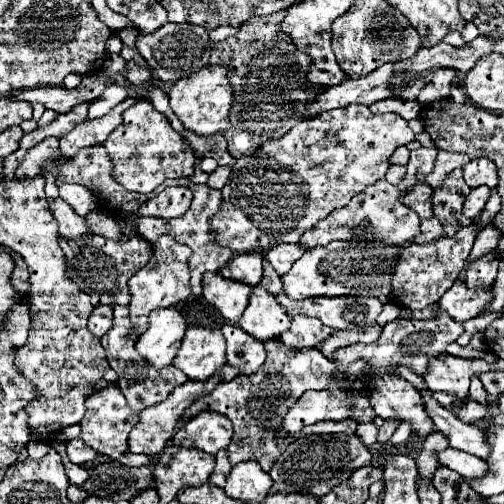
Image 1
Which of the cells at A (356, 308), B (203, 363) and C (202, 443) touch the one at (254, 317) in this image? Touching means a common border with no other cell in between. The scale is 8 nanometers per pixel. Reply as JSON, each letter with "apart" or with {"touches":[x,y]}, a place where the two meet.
{"A":{"touches":[282,306]},"B":"apart","C":"apart"}

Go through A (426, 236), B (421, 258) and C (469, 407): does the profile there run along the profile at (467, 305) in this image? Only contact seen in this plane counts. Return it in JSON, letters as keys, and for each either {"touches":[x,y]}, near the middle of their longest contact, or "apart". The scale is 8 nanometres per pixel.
{"A":"apart","B":{"touches":[446,291]},"C":"apart"}

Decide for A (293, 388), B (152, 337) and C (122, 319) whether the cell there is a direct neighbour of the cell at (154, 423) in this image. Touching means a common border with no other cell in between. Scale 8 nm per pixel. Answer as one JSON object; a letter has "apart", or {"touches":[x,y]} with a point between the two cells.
{"A":{"touches":[198,397]},"B":"apart","C":{"touches":[163,399]}}

